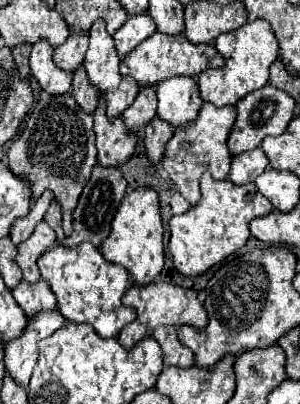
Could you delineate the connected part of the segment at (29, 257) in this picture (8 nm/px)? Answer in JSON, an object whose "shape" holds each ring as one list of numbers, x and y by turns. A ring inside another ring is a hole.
{"shape":[[42,221,42,223,38,223,36,231,18,247,16,263,22,269,22,279,26,283,36,283,40,279,36,261,44,251,52,249,54,241,56,241,56,233,52,231,52,227,46,221]]}

